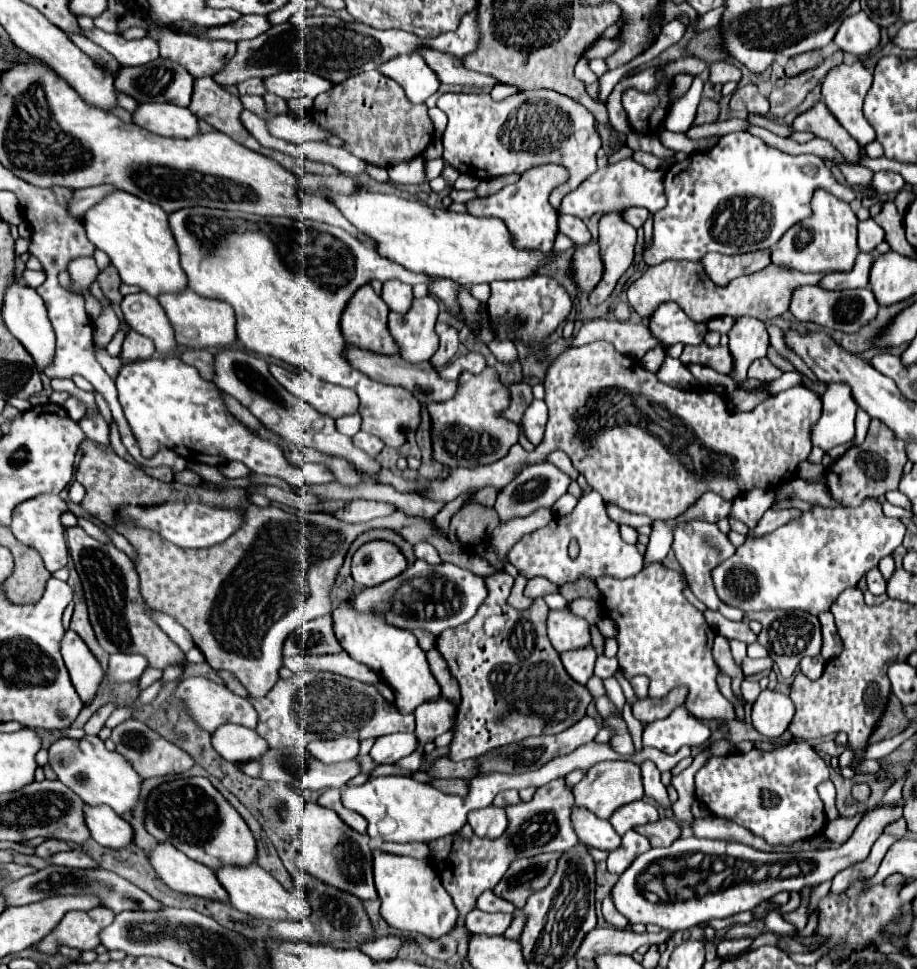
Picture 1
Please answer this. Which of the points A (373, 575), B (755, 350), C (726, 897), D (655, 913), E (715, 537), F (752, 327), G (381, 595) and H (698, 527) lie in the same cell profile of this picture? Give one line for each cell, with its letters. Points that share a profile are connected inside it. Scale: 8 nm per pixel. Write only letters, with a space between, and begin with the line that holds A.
A
B F
C D
E H
G

